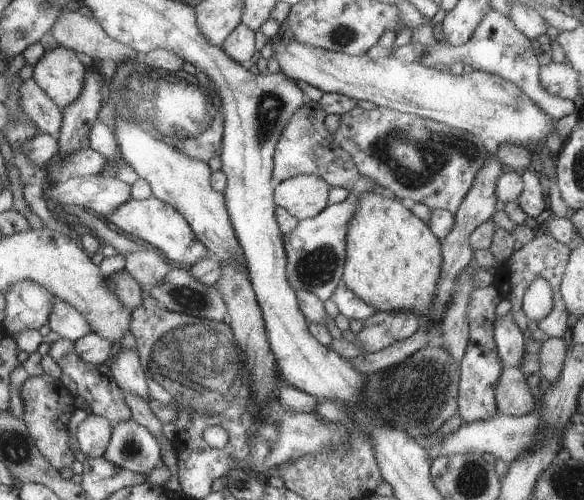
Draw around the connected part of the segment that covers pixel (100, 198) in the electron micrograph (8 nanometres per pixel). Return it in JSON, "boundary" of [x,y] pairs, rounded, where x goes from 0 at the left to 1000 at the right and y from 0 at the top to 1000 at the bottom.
{"boundary":[[[125,352],[104,356],[91,374],[75,382],[75,396],[104,412],[135,412],[158,418],[176,436],[204,410],[223,400],[223,370],[200,356]]]}

